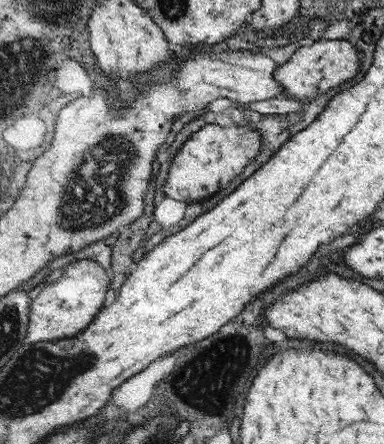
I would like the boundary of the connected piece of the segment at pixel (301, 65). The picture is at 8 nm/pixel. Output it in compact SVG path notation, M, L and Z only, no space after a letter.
M319 40L311 46L301 46L293 52L293 56L281 64L275 72L275 82L279 82L285 98L301 100L301 104L307 104L321 96L327 90L337 88L339 84L345 84L353 80L359 74L359 56L357 50L347 40Z

